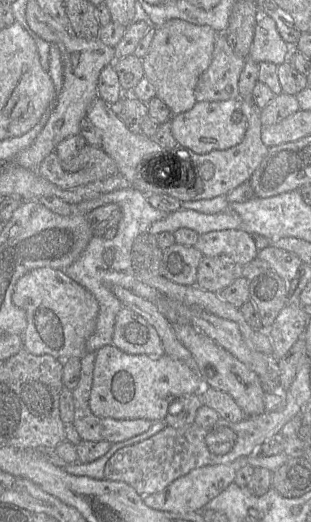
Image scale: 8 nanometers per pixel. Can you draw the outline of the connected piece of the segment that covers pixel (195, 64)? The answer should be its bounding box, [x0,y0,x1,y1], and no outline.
[142,18,217,115]

